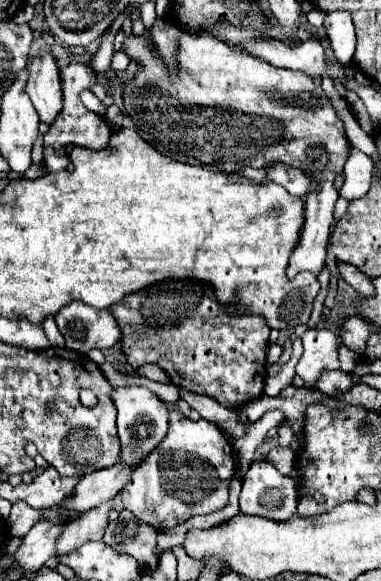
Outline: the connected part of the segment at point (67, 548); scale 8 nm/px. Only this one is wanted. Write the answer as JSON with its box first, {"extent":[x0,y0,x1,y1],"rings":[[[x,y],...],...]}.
{"extent":[56,500,114,554],"rings":[[[108,500],[86,512],[76,512],[76,516],[80,518],[74,518],[66,524],[64,534],[58,538],[56,552],[58,554],[72,552],[88,540],[102,540],[104,530],[108,526],[108,514],[112,508],[114,508],[114,500]]]}

